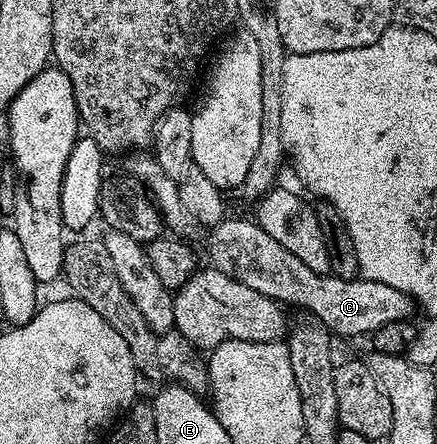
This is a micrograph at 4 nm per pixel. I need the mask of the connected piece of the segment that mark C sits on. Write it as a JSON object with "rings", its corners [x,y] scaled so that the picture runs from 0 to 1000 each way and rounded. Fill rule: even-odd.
{"rings":[[[522,489],[483,525],[476,565],[492,604],[643,685],[673,682],[705,696],[703,703],[744,730],[767,757],[810,759],[842,745],[860,750],[879,723],[924,723],[920,718],[952,698],[941,664],[872,633],[721,615],[636,541],[613,532],[597,505]]]}

